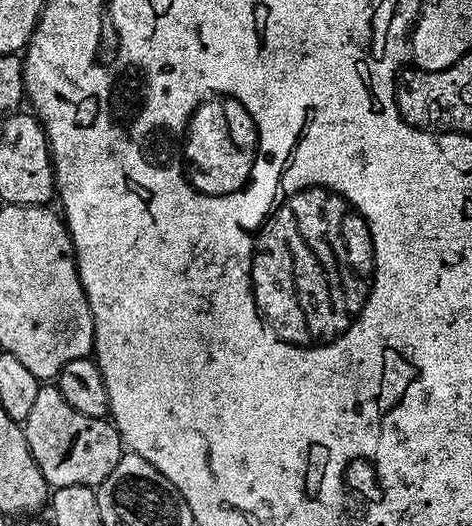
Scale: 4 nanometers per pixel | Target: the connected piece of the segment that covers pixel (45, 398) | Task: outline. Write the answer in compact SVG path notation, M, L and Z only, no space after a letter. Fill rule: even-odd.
M56 386L39 387L36 403L24 421L26 441L51 489L64 486L97 486L116 470L124 445L118 429L106 418L88 418L80 410L72 410Z

